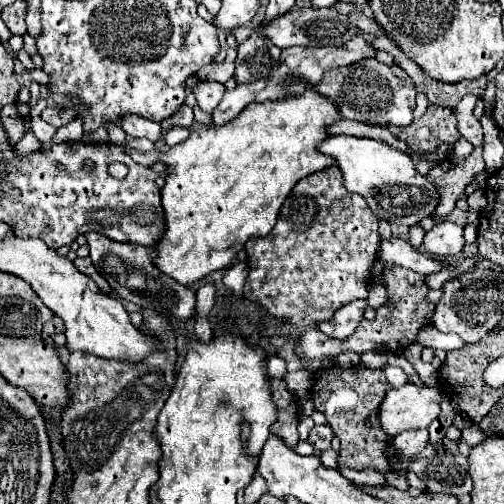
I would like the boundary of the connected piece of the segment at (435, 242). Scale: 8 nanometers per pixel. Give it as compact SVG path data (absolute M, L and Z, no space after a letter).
M449 220L437 222L423 238L421 250L427 254L445 258L445 256L455 256L463 250L463 226L453 224Z

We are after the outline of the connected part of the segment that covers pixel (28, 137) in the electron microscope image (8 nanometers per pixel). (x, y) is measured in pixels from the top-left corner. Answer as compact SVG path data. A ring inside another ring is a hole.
M27 132L27 134L19 140L19 144L15 146L15 152L17 152L17 156L25 158L25 156L29 156L29 154L37 152L39 148L41 148L41 142L35 138L35 134L33 134L33 132Z

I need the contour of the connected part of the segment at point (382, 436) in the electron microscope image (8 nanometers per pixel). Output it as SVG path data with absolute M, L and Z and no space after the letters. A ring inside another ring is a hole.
M335 366L335 368L319 370L315 374L313 390L311 390L313 402L315 402L315 408L327 416L327 424L333 428L333 432L341 440L339 466L349 466L355 470L365 470L371 466L371 468L377 468L377 472L381 474L387 474L391 470L387 448L393 438L389 438L379 424L379 406L390 388L386 377L383 376L383 370L371 370L365 366L355 366L347 370ZM367 416L371 416L373 430L365 428Z

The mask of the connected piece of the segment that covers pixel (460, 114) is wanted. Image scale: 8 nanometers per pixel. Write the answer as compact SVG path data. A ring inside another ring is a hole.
M467 94L463 97L463 100L457 104L457 108L453 110L455 116L457 116L457 126L459 126L459 132L465 140L469 140L475 148L483 146L485 144L485 136L483 136L483 130L481 130L481 122L475 118L473 114L473 108L477 103L478 98L473 94Z

